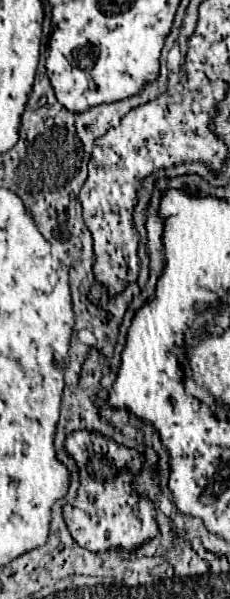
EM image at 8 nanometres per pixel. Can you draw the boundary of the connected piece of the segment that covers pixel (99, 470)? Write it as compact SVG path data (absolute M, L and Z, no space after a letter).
M75 431L67 435L65 449L73 457L79 471L79 491L77 497L63 507L63 519L71 537L93 553L107 549L127 549L133 551L141 543L153 539L159 529L155 523L155 509L149 499L129 493L123 483L127 479L125 467L141 469L143 457L135 449L119 447L117 443L93 435L89 431Z

